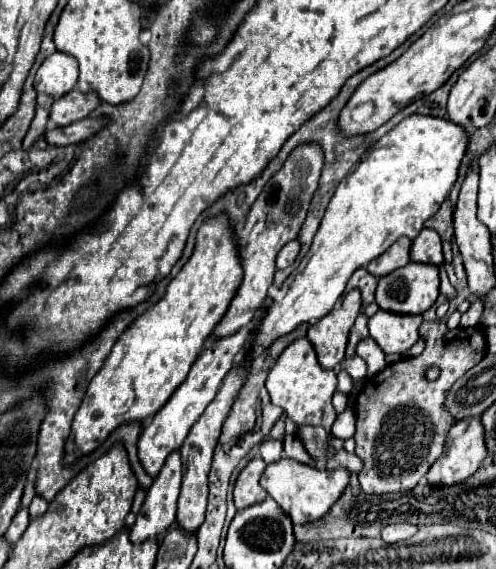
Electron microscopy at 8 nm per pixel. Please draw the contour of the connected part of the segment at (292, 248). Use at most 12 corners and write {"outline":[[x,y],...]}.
{"outline":[[298,240],[288,244],[276,256],[276,268],[282,270],[296,260]]}

